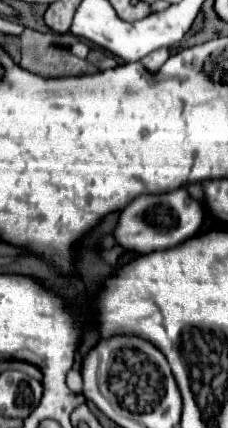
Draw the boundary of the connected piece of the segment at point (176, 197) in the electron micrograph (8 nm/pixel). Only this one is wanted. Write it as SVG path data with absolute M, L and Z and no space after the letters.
M184 188L182 190L172 190L166 194L144 194L132 200L118 218L116 226L116 240L120 246L126 250L138 252L138 254L148 254L154 250L166 250L174 248L188 238L196 236L204 224L204 208L198 200L194 200Z

